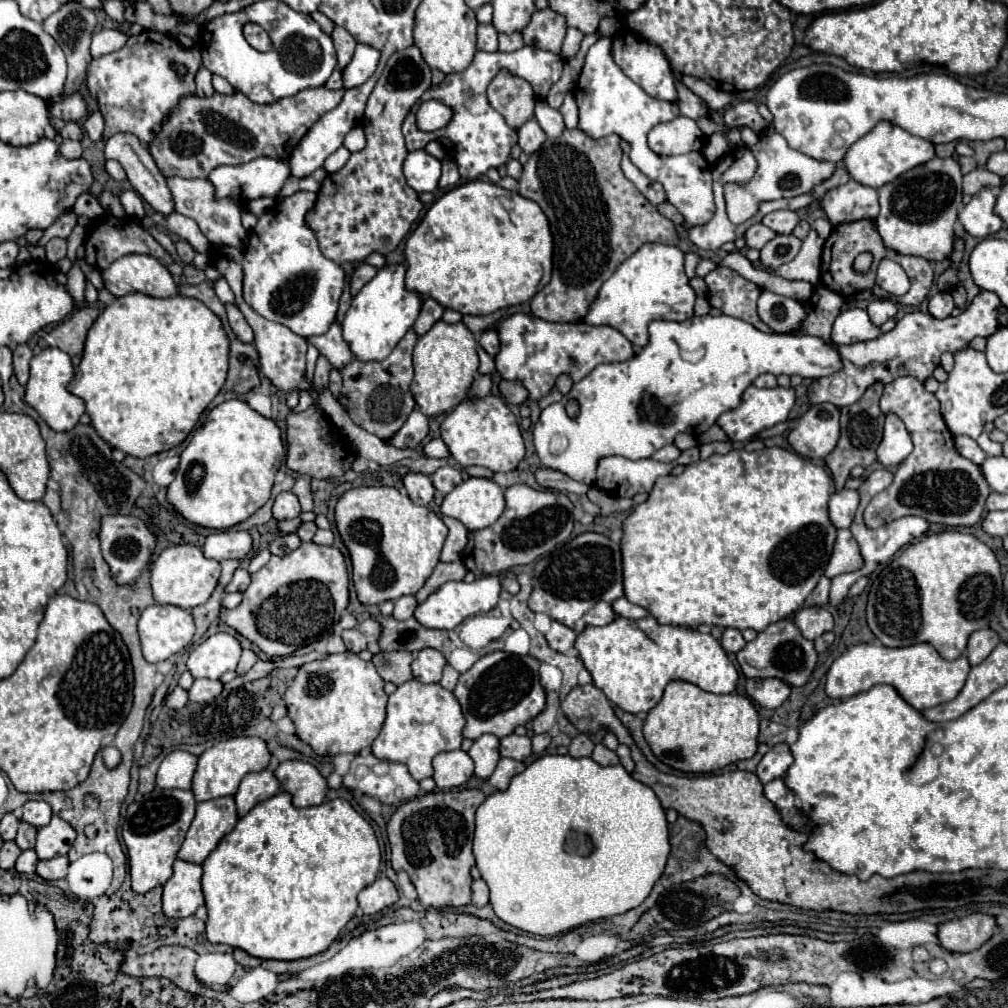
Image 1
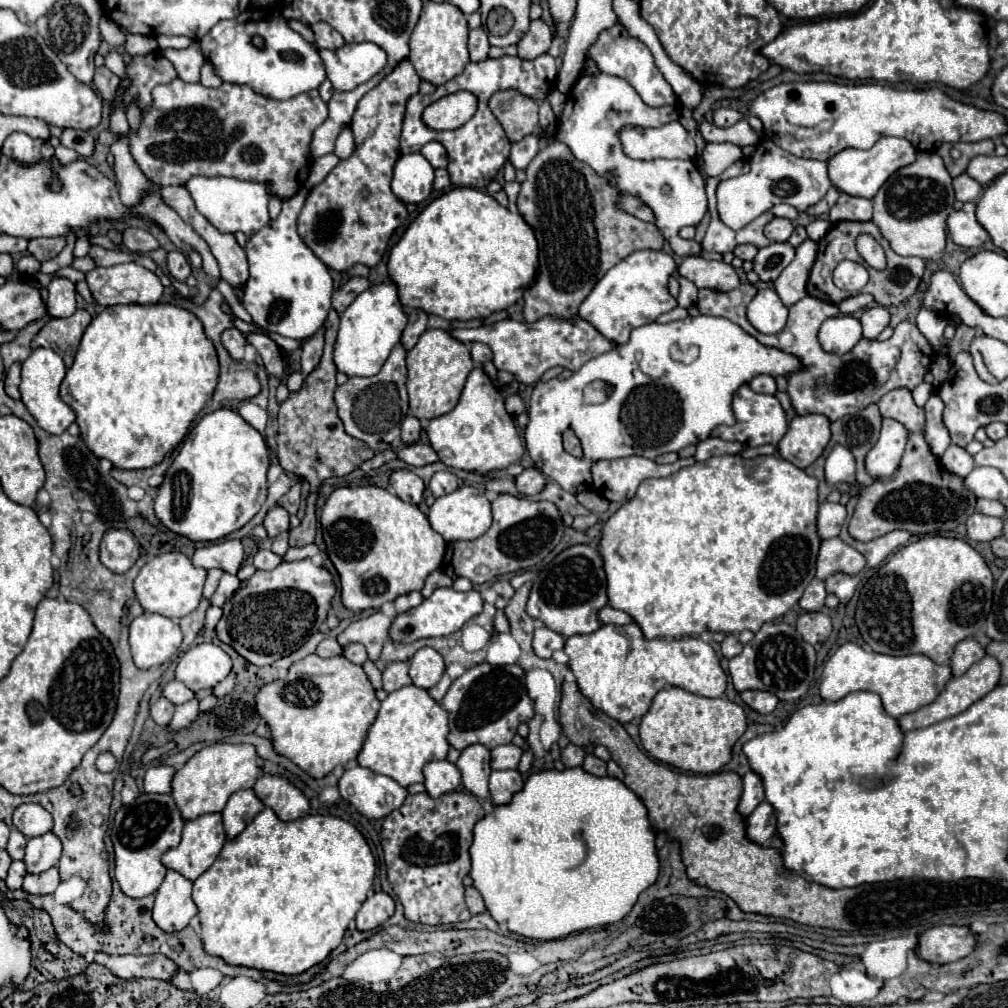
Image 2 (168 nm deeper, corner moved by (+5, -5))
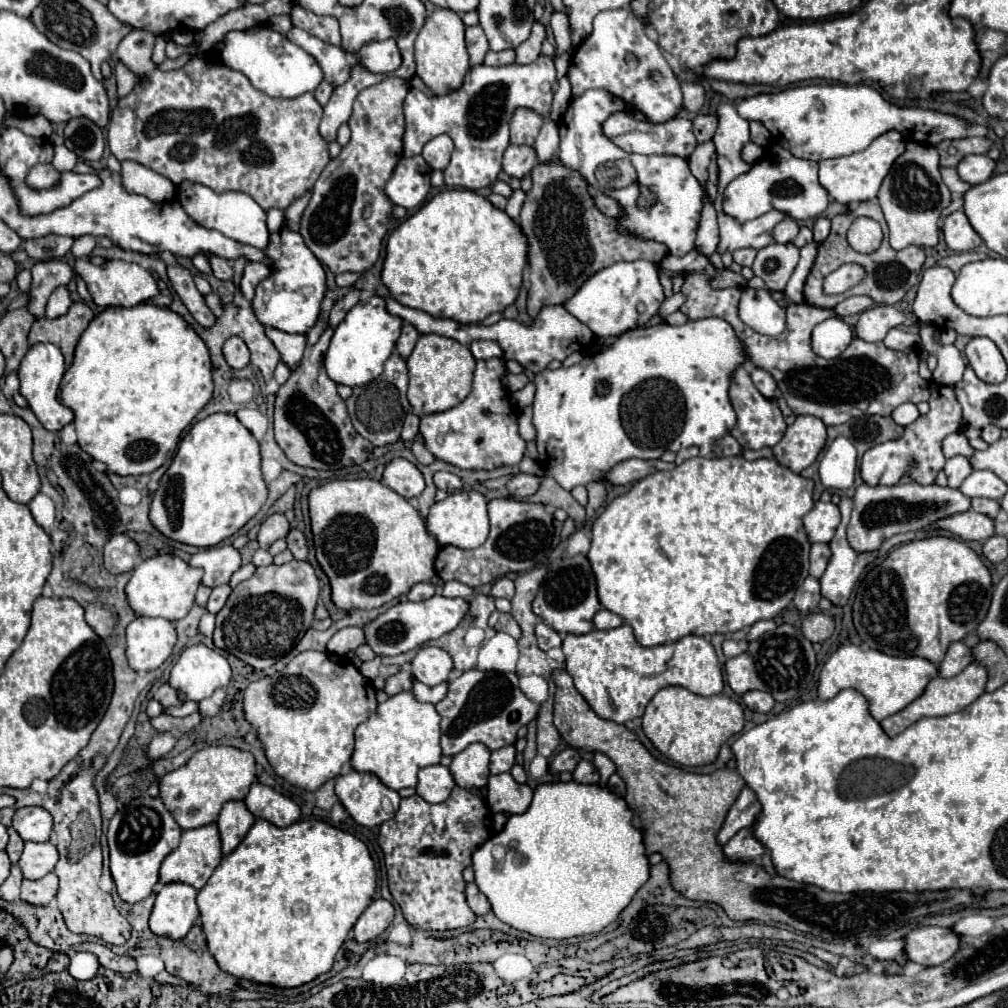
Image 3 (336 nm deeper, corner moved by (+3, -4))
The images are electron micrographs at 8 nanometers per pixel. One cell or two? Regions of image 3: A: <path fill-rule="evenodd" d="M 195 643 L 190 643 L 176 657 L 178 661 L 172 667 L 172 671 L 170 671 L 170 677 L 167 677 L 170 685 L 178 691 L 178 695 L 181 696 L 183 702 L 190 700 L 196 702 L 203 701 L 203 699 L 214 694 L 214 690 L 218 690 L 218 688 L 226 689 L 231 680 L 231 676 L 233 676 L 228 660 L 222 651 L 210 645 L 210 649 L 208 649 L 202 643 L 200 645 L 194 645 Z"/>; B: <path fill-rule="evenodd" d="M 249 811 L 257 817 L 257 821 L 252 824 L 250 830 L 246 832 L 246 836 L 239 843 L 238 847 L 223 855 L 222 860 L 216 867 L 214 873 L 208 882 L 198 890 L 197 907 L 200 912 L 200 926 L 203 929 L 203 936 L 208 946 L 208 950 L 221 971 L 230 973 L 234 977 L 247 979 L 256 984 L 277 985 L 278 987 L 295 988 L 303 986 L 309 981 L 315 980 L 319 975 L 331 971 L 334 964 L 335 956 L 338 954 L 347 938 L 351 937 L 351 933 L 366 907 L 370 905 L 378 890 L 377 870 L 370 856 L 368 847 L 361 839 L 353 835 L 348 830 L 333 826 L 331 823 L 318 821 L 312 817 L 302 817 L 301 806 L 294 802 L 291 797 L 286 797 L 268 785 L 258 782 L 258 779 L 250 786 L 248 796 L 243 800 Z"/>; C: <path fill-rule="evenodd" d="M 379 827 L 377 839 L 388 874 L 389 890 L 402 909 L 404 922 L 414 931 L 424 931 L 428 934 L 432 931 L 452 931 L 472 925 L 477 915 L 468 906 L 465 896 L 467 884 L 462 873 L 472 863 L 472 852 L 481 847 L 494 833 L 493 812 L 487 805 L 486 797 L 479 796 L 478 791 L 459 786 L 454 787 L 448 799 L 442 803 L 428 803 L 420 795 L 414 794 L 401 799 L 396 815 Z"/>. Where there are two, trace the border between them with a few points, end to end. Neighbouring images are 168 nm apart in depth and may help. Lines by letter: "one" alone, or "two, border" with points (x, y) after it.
A: one
B: two, border (302, 817), (281, 827), (265, 818), (257, 819)
C: one

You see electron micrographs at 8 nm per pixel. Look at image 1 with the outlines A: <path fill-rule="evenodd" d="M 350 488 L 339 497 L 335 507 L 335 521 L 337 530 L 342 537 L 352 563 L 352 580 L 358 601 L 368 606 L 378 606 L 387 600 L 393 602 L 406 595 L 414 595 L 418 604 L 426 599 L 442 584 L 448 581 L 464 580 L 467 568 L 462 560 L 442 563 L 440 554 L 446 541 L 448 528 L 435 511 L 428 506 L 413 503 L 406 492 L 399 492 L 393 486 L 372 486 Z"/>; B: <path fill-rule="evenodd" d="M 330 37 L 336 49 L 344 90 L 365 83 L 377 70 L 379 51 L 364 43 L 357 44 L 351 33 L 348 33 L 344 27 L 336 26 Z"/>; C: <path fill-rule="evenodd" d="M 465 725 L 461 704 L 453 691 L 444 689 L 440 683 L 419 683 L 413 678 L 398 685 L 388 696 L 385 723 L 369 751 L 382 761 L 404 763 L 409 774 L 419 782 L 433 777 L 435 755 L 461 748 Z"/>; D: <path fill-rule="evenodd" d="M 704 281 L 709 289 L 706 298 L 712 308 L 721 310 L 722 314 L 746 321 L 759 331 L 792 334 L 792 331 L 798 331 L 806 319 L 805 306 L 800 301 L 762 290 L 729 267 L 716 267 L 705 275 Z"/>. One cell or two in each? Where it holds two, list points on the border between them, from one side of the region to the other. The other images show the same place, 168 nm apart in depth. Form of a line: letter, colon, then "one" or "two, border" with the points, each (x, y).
A: two, border (440, 562), (426, 579), (414, 595)
B: two, border (357, 44), (352, 58), (342, 72)
C: one
D: two, border (761, 289), (756, 301), (756, 310), (758, 316), (772, 331)

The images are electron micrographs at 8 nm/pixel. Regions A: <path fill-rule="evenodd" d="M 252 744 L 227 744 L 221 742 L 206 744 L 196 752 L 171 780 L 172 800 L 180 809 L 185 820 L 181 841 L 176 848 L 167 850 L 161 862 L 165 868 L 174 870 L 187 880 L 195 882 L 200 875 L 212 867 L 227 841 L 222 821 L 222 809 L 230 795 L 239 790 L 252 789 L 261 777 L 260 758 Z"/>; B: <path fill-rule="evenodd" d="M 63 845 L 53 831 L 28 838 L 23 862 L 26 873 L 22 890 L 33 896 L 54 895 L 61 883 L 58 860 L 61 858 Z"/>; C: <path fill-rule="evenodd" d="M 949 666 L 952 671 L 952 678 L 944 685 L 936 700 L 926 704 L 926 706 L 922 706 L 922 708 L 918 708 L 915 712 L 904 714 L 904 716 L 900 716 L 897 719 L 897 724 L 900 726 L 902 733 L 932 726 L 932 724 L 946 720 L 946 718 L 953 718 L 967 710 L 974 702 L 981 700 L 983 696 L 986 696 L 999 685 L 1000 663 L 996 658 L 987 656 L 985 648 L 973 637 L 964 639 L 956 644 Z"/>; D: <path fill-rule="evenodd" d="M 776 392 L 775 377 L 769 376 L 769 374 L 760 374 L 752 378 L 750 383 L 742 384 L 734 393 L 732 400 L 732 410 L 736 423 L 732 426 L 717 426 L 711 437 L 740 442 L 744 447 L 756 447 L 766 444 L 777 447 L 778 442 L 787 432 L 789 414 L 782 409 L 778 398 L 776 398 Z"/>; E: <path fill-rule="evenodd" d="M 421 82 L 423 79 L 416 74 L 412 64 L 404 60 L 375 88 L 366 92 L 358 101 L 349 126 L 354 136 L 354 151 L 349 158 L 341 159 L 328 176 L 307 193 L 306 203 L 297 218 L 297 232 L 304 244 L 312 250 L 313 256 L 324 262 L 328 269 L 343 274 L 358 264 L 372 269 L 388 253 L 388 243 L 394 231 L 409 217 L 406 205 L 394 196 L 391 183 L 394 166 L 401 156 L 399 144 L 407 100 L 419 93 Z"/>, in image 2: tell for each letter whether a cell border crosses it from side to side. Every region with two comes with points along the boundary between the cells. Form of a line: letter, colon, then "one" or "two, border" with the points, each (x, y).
A: two, border (220, 813), (204, 813), (194, 819), (187, 819), (185, 821)
B: two, border (56, 867), (52, 866), (39, 873), (27, 874)
C: two, border (986, 655), (975, 661), (960, 675), (952, 677)
D: two, border (747, 386), (759, 393), (775, 395)
E: one

